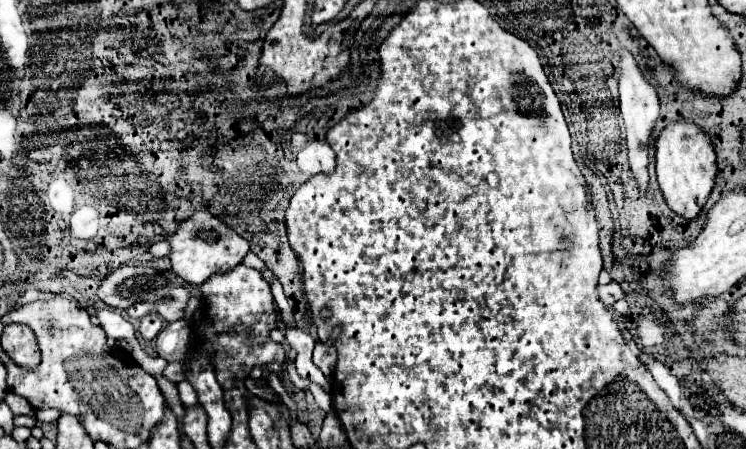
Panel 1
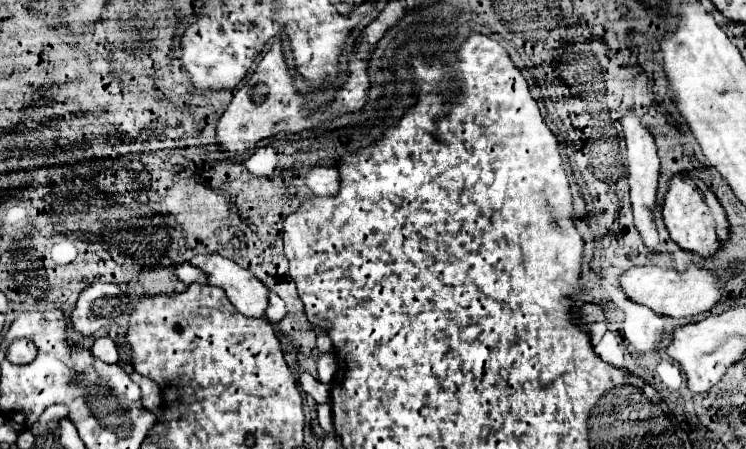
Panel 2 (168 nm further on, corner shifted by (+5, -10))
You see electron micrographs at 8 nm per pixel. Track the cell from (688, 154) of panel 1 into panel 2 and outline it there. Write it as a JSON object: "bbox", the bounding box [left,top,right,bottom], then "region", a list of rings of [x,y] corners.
{"bbox":[662,175,728,257],"region":[[[682,175],[670,177],[662,203],[662,217],[670,237],[682,249],[696,251],[702,257],[712,255],[728,239],[728,221],[724,209],[718,203],[716,195],[708,189],[708,185],[698,177],[682,177]]]}

